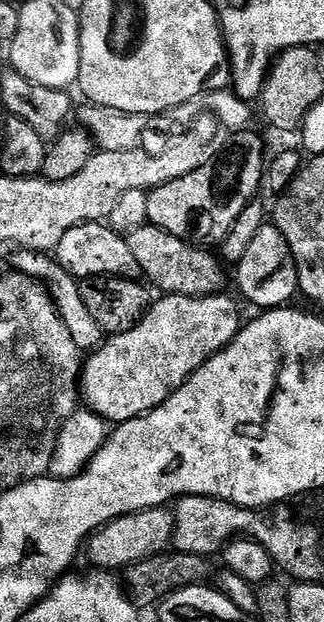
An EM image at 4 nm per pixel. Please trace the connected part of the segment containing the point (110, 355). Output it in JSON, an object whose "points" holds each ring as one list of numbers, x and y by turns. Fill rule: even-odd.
{"points":[[226,292,212,293,210,297,186,297,176,293,160,296,136,325,108,336,103,344,84,360,81,378,82,404,108,423,137,419,161,407,165,399,173,396,205,362,216,357,239,334,240,302,235,302,227,296]]}

